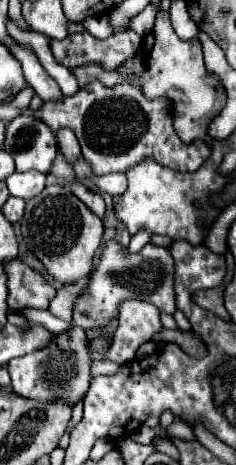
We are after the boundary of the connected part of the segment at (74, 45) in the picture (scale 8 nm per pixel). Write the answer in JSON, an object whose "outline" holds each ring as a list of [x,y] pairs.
{"outline":[[[132,29],[104,41],[90,33],[74,33],[62,41],[52,41],[50,47],[56,61],[68,69],[98,63],[104,71],[114,71],[124,63],[124,59],[128,61],[136,55],[142,39],[144,37]]]}

